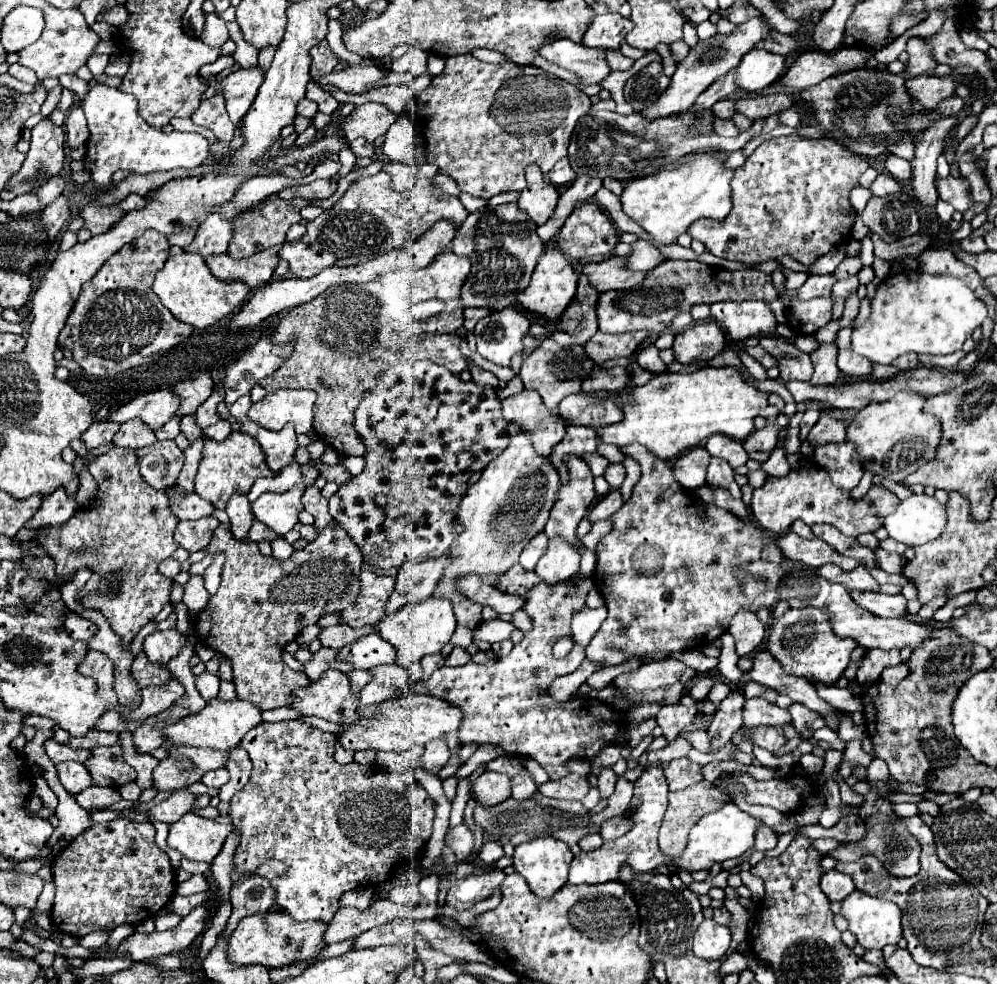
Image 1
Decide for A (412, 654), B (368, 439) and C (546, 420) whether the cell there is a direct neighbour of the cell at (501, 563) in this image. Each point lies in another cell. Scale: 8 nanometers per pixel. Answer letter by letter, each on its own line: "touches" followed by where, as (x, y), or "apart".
A: touches (451, 605)
B: touches (456, 519)
C: touches (533, 443)

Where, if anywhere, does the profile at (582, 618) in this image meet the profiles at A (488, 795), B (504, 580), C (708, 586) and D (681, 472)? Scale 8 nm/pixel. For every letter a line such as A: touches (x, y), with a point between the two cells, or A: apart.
A: apart
B: touches (571, 621)
C: touches (600, 626)
D: apart

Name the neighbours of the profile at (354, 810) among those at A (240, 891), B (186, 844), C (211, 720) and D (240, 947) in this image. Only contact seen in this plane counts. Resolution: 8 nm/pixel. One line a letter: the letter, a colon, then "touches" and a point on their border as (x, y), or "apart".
A: touches (260, 877)
B: touches (231, 820)
C: touches (249, 730)
D: touches (302, 921)

